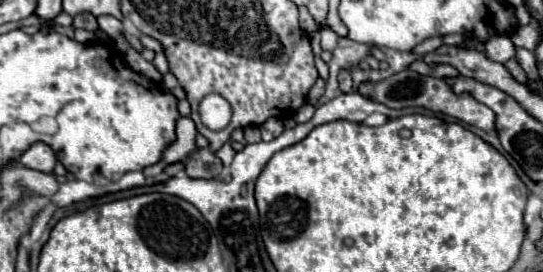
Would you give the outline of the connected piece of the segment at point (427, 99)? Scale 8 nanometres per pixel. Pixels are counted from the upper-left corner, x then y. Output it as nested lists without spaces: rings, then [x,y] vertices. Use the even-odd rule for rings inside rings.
[[[404,69],[400,73],[394,73],[390,75],[388,79],[382,79],[382,81],[364,81],[358,85],[358,93],[366,99],[372,99],[376,103],[382,103],[390,109],[404,109],[404,107],[424,107],[428,111],[434,111],[434,113],[444,113],[444,115],[450,115],[466,125],[474,125],[474,127],[480,127],[480,129],[486,129],[486,131],[494,131],[494,113],[478,103],[474,97],[470,95],[454,95],[450,91],[450,85],[444,83],[442,79],[436,79],[436,77],[424,77],[424,75],[418,75],[416,71],[412,69]]]

